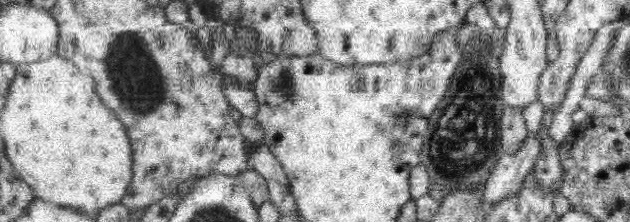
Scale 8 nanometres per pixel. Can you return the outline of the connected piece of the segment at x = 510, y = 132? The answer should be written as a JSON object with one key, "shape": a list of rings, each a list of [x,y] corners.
{"shape":[[[505,105],[500,121],[502,147],[506,153],[513,155],[521,149],[524,139],[529,135],[529,130],[522,114],[522,109]]]}

